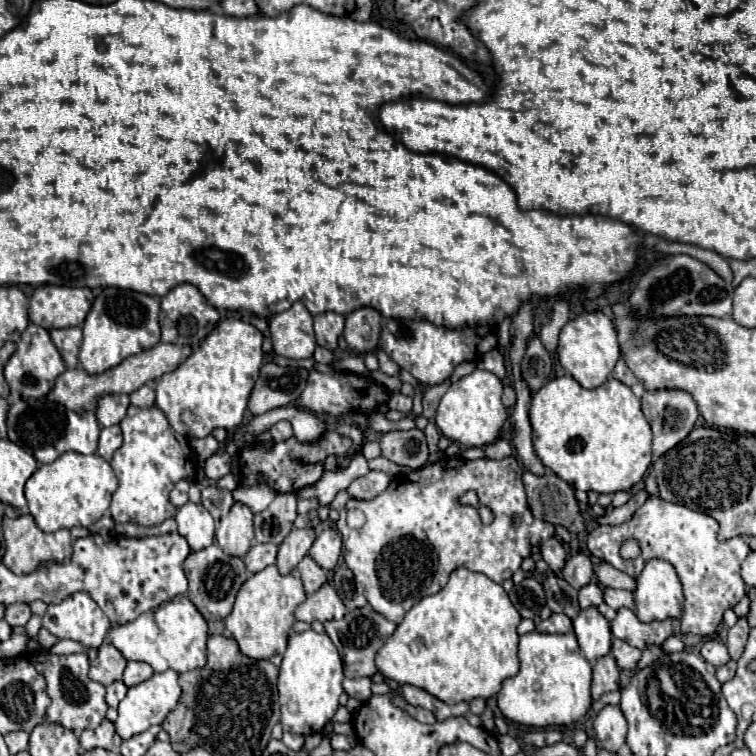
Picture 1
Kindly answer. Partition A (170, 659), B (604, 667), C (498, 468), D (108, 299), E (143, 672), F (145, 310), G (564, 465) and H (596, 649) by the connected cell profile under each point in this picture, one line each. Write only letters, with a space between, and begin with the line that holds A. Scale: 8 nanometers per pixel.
A
B
C
D F
E
G
H

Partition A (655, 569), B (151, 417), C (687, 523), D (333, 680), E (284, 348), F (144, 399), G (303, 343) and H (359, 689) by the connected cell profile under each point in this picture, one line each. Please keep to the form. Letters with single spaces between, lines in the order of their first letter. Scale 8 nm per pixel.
A
B
C
D
E G
F
H

